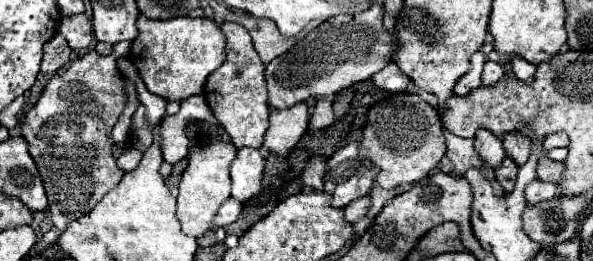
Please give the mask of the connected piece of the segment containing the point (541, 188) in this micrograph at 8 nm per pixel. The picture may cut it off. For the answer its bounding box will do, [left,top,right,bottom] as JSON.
[526,180,558,204]

